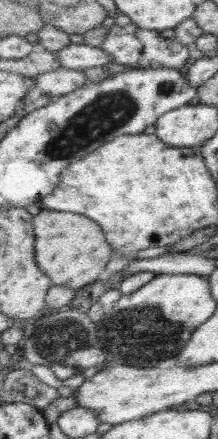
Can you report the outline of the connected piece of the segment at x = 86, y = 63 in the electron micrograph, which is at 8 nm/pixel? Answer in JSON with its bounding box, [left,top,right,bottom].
[57,44,114,72]

